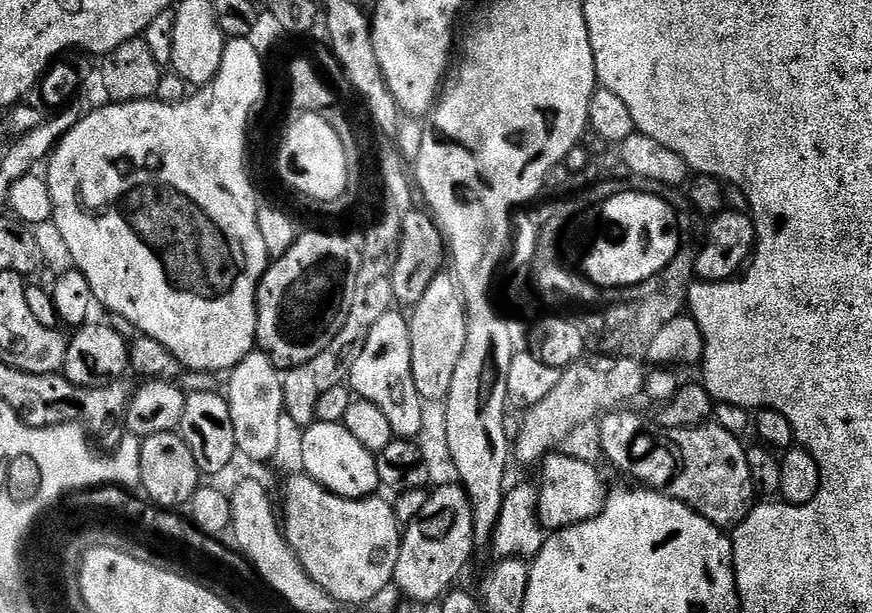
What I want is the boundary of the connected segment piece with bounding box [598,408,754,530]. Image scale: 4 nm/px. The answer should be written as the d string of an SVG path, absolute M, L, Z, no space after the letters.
M630 408L609 411L601 417L598 424L598 426L600 426L600 446L603 454L607 458L607 463L613 469L617 464L624 464L624 474L636 475L637 478L640 479L637 481L643 482L647 487L653 490L666 490L668 495L675 498L675 500L679 500L681 504L686 504L688 507L693 508L699 516L705 516L711 524L716 525L716 527L721 530L731 529L748 515L754 504L754 499L752 500L752 496L754 497L754 485L750 478L750 462L748 460L747 449L745 445L742 446L741 443L743 443L743 441L739 437L730 434L729 431L724 430L715 422L706 422L702 425L696 425L693 428L664 428L657 425L648 428L644 426L644 420L640 415L628 409Z

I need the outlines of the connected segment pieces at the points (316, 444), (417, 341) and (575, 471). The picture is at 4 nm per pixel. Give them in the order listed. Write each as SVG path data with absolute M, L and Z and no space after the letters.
M315 422L305 427L302 434L304 437L300 440L300 460L304 463L303 471L311 480L317 480L325 490L334 493L335 496L345 496L348 500L363 500L365 496L373 495L381 487L374 453L366 450L366 446L362 446L362 442L358 442L358 438L354 438L354 434L350 434L350 430L346 430L343 423Z
M438 272L428 284L424 295L415 303L413 314L410 314L408 333L408 359L411 362L411 374L414 378L416 388L423 401L445 401L451 382L453 382L454 371L465 352L467 322L463 295L451 273Z
M562 451L549 452L538 468L540 480L538 479L536 490L536 519L540 521L540 527L549 533L586 522L604 508L606 487L600 481L595 466L579 460L576 456L567 456Z

